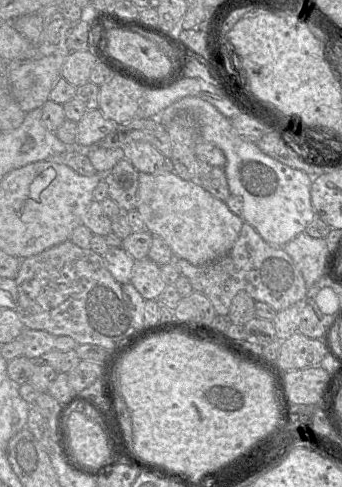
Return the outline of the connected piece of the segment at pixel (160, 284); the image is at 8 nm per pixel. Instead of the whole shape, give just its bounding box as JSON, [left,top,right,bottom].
[130,258,167,299]

